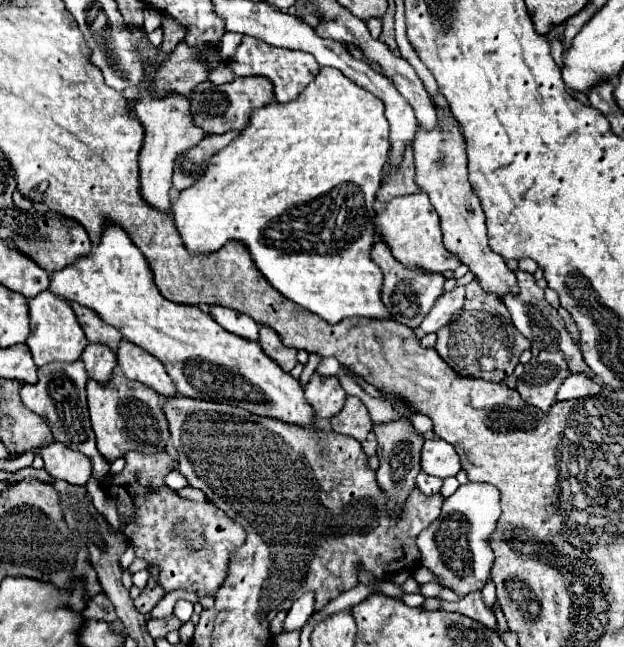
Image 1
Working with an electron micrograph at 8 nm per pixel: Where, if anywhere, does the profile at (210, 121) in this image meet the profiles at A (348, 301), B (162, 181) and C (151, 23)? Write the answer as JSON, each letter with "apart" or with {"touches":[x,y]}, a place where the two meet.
{"A":{"touches":[251,113]},"B":{"touches":[191,118]},"C":"apart"}

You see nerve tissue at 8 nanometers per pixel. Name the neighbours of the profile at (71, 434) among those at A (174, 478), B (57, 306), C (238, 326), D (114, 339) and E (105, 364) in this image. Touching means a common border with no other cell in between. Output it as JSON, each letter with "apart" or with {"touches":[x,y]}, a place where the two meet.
{"A":"apart","B":{"touches":[59,361]},"C":"apart","D":"apart","E":{"touches":[85,369]}}

